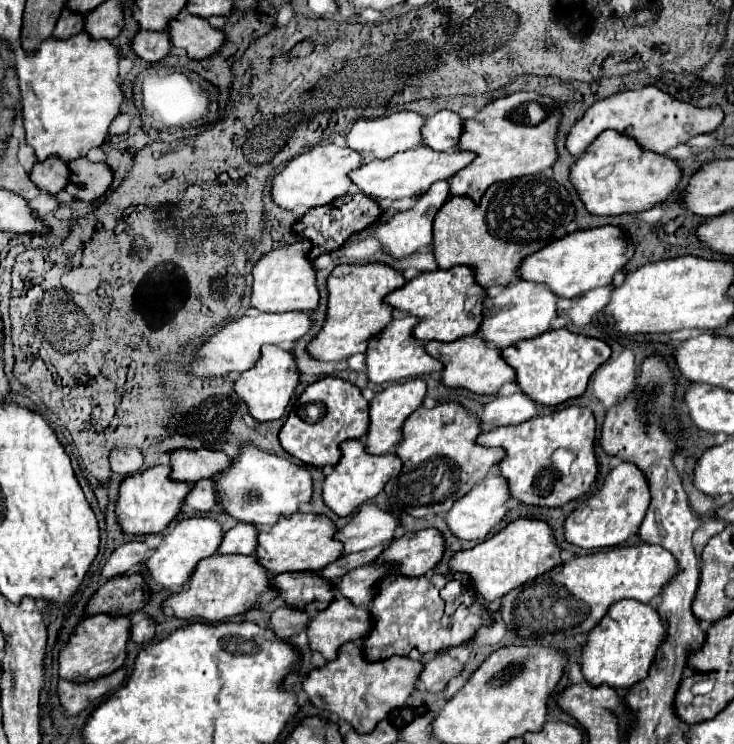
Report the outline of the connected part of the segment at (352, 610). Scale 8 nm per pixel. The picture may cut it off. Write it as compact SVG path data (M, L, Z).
M336 595L336 601L328 609L316 613L306 627L308 645L312 651L322 653L326 661L332 661L338 647L346 641L360 643L372 627L372 619L366 607L354 607L346 597Z

